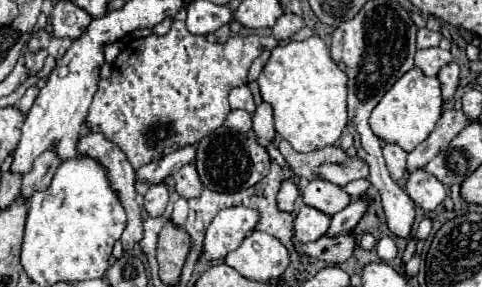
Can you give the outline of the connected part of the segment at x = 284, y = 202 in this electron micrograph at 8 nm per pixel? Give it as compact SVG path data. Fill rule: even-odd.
M284 180L280 190L278 190L278 196L276 196L276 204L282 212L294 212L296 210L296 200L300 198L300 190L298 190L298 184L292 182L292 180Z

